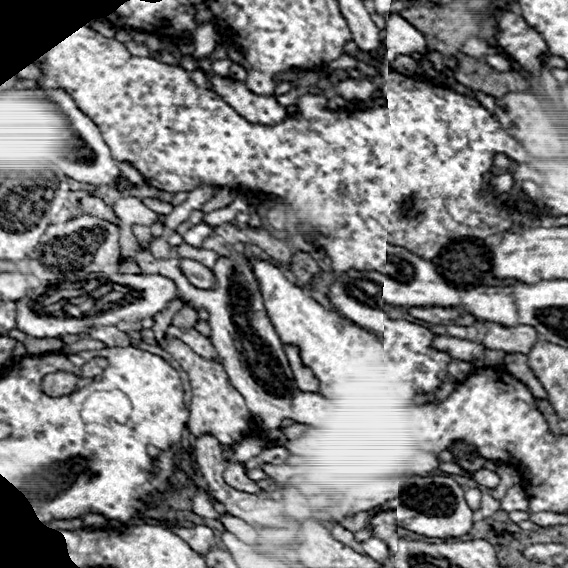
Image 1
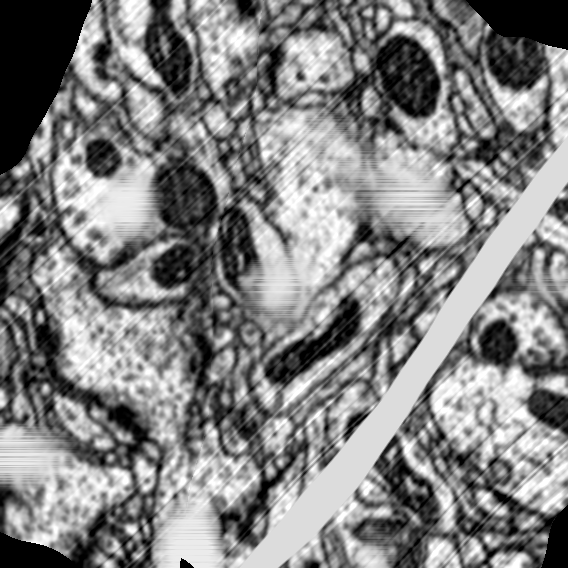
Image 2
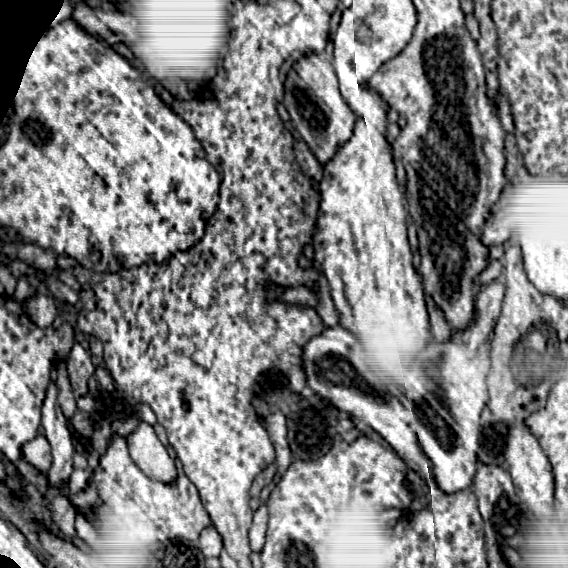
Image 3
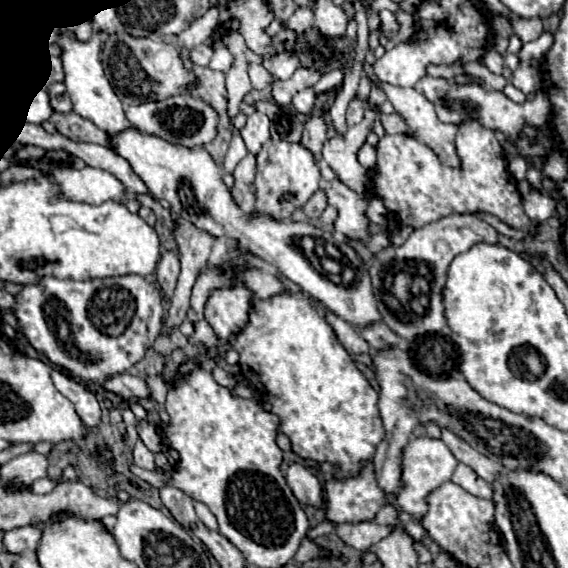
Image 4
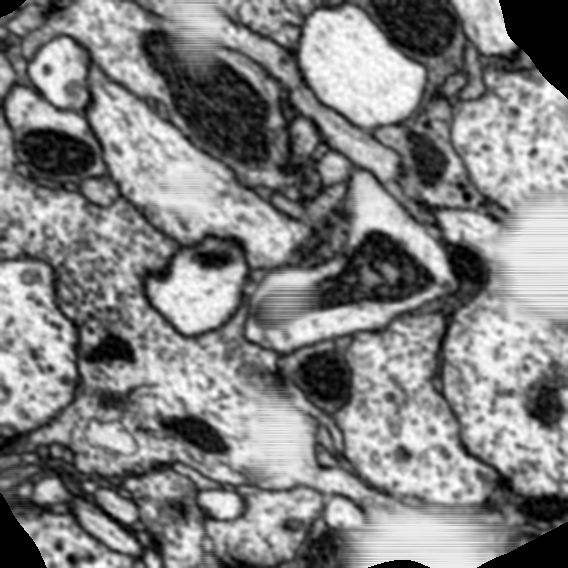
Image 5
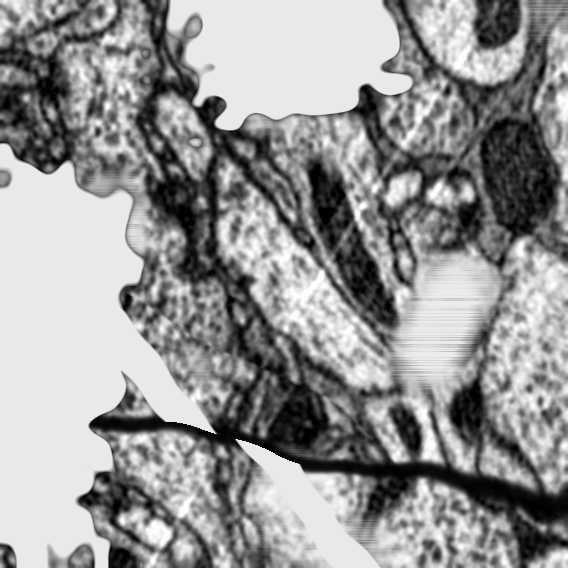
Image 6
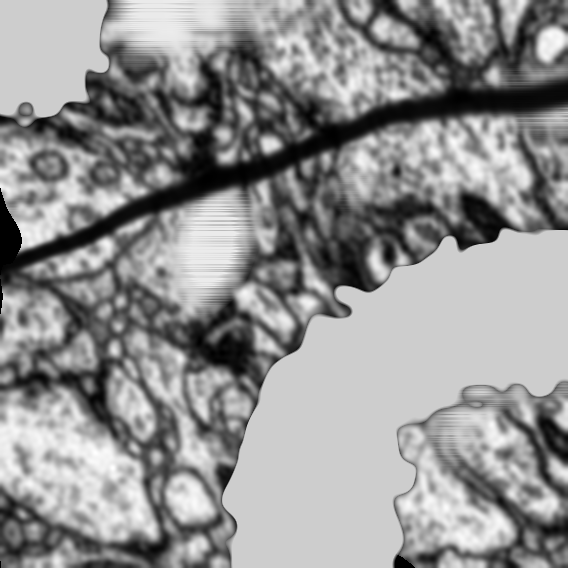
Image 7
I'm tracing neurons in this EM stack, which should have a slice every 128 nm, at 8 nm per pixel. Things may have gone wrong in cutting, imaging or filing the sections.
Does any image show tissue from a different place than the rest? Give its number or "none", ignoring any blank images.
none

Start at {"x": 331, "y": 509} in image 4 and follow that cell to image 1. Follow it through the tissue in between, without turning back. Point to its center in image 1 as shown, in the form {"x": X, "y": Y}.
{"x": 498, "y": 415}

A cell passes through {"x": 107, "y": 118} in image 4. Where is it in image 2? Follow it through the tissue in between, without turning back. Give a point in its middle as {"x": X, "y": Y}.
{"x": 443, "y": 565}

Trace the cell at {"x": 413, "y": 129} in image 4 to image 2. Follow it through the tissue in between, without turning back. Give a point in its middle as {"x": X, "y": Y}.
{"x": 71, "y": 413}

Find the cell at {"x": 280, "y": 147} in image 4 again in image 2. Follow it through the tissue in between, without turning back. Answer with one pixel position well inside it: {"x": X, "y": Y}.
{"x": 336, "y": 325}

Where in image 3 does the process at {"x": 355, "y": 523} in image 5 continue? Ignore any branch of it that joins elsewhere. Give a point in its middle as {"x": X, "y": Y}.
{"x": 211, "y": 543}

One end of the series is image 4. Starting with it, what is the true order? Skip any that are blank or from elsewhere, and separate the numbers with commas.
4, 2, 1, 7, 6, 3, 5

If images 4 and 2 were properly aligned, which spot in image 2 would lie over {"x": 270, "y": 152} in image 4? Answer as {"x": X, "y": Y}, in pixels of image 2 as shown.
{"x": 272, "y": 413}

